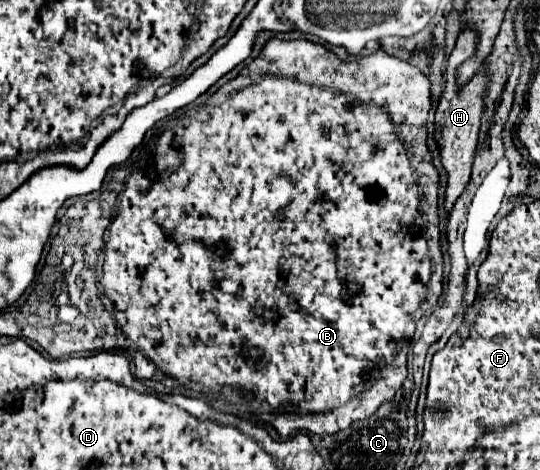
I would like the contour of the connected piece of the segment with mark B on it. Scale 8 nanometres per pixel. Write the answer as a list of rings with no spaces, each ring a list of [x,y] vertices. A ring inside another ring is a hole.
[[[272,37],[262,47],[260,55],[254,61],[250,61],[238,73],[236,79],[224,85],[224,93],[226,93],[226,87],[232,87],[230,91],[232,95],[224,95],[228,99],[222,105],[200,107],[194,113],[180,117],[172,129],[164,131],[158,137],[150,163],[146,163],[144,167],[136,167],[132,175],[128,177],[124,191],[118,195],[120,205],[116,209],[116,217],[110,225],[110,233],[106,239],[106,247],[104,247],[106,259],[102,267],[104,275],[100,283],[104,287],[104,295],[110,299],[118,327],[136,345],[134,353],[142,351],[134,359],[138,361],[136,371],[144,379],[154,379],[154,381],[164,379],[166,387],[174,387],[174,379],[178,379],[178,387],[196,389],[212,397],[212,403],[224,405],[226,401],[228,413],[236,417],[250,419],[252,415],[256,419],[256,409],[258,409],[262,419],[268,421],[282,437],[288,437],[292,431],[298,431],[298,425],[302,425],[302,413],[310,413],[306,415],[308,419],[312,419],[310,431],[334,435],[350,427],[354,421],[374,415],[382,403],[388,403],[394,399],[396,391],[402,387],[408,375],[406,357],[402,365],[396,365],[396,359],[398,359],[396,347],[408,353],[410,337],[404,335],[406,325],[412,320],[419,320],[428,312],[428,309],[437,305],[443,293],[444,259],[441,253],[440,229],[438,229],[440,219],[438,219],[438,209],[436,209],[440,175],[432,163],[432,155],[426,145],[428,143],[426,123],[428,123],[428,111],[432,107],[430,79],[418,67],[406,61],[400,61],[384,51],[376,51],[376,53],[370,53],[356,61],[346,63],[346,61],[340,61],[332,51],[328,51],[320,43],[314,43],[308,39],[282,41],[282,39]],[[374,367],[384,367],[384,369],[382,373],[378,373],[378,377],[370,379]],[[216,379],[226,379],[226,395],[222,395]]]

